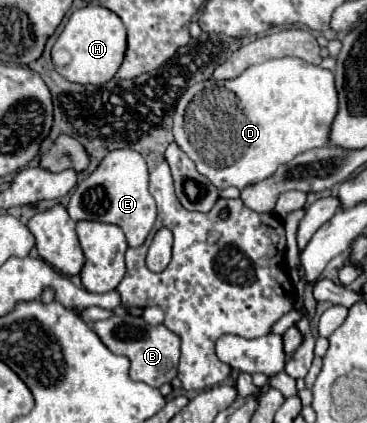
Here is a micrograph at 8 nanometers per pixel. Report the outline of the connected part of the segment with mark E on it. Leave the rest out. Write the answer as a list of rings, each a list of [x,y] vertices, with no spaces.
[[[113,150],[101,160],[95,172],[91,172],[75,188],[67,204],[67,212],[75,222],[97,220],[97,222],[109,222],[121,226],[129,246],[135,248],[145,242],[157,218],[155,200],[149,194],[147,186],[149,186],[149,170],[145,158],[135,150]]]

